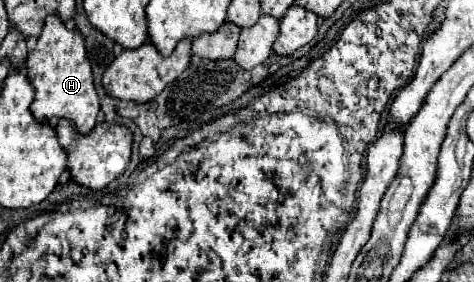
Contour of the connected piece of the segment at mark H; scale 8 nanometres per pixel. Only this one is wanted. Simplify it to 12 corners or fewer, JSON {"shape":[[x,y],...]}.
{"shape":[[47,16],[27,56],[31,110],[93,130],[85,36]]}

